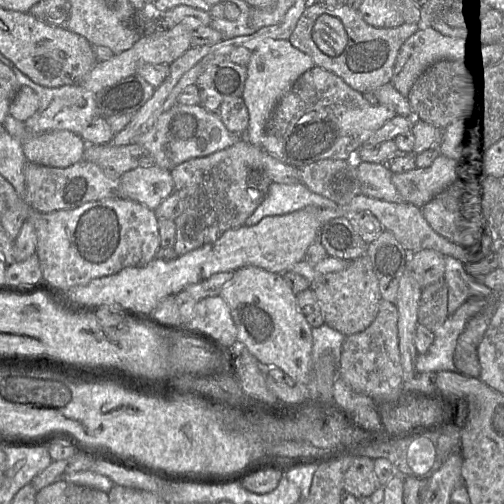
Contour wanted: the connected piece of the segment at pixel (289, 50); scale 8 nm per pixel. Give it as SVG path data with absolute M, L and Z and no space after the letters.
M267 39L252 51L246 65L247 79L241 97L249 112L249 124L245 132L245 138L249 143L261 146L265 125L276 104L294 82L314 66L312 58L288 40Z

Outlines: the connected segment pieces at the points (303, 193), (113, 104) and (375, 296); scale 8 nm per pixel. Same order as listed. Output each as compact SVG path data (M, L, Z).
M272 182L264 201L246 219L244 226L254 226L265 217L293 213L308 206L315 206L324 210L336 208L337 204L310 191L301 183L285 185Z
M137 73L106 86L95 94L98 117L105 119L135 114L154 94L155 88Z
M365 255L350 261L349 265L339 272L317 277L311 282L310 289L314 292L321 308L324 324L345 336L367 329L377 317L382 300L378 278Z

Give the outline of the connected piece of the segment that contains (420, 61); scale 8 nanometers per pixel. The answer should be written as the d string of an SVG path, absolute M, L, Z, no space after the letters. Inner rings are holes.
M420 27L399 49L393 67L391 84L401 95L407 97L418 77L433 63L446 59L465 64L470 57L476 56L470 56L466 44L445 36L431 27Z

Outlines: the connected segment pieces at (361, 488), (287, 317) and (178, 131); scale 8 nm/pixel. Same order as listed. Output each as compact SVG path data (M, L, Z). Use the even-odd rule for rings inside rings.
M356 457L344 474L344 492L356 499L371 496L380 486L374 472L374 460Z
M256 266L242 267L234 272L219 294L227 303L232 320L237 328L237 341L242 344L261 364L278 367L298 385L307 386L312 380L312 327L300 312L296 295L282 274L266 271Z
M179 105L162 113L134 144L149 152L157 167L171 171L179 164L193 158L208 156L224 150L243 137L230 132L222 123L219 113L206 110L202 105Z

